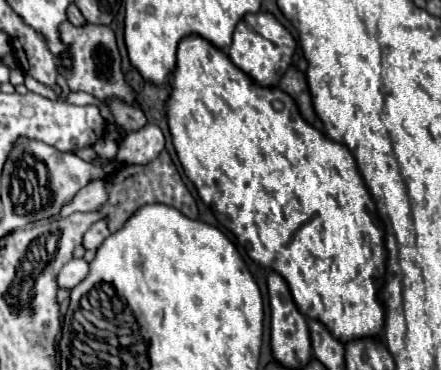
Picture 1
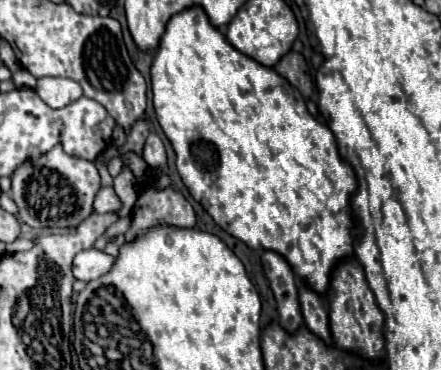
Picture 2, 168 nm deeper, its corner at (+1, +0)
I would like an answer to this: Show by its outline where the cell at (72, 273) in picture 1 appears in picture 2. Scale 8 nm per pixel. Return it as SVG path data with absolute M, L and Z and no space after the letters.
M82 250L74 256L74 266L72 266L72 274L76 280L96 280L102 274L106 274L110 270L110 264L114 262L114 256L104 254L102 250Z

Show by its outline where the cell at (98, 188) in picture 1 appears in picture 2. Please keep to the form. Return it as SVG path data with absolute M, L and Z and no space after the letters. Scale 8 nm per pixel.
M102 186L94 198L94 214L116 212L120 208L120 200L112 186Z

